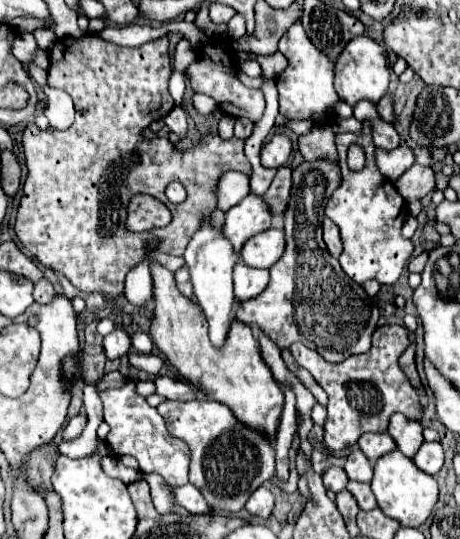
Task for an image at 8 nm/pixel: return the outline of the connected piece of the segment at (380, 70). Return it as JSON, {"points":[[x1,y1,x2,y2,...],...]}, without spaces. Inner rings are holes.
{"points":[[364,34,356,36,350,44,346,44,342,54,336,58,336,68,334,70,336,70,334,88,336,88,338,96,350,106,354,106,360,100,378,102,388,92,390,64,388,64,386,48,380,46,376,40,364,36]]}

